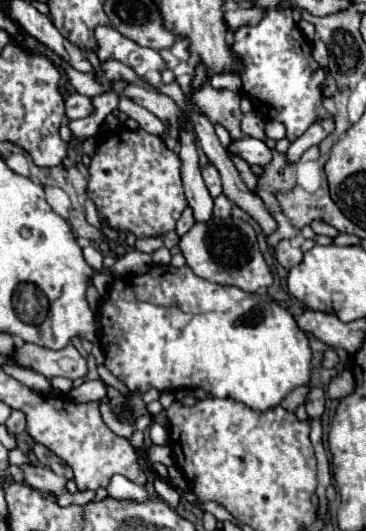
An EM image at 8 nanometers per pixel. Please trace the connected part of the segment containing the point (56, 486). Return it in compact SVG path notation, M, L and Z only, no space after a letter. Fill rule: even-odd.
M23 463L19 467L25 475L25 483L31 485L33 489L39 489L43 493L51 493L51 495L57 495L57 497L65 491L65 479L55 475L49 467L33 465L33 463Z

